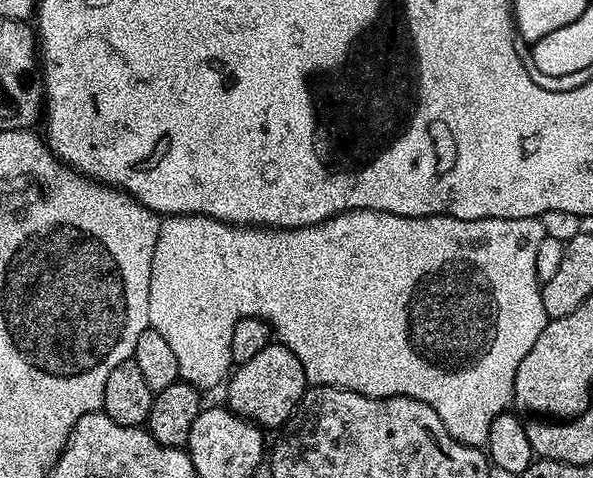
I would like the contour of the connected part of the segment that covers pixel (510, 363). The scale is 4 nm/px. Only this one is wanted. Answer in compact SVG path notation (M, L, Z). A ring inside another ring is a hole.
M347 211L312 227L265 229L255 225L223 223L205 215L169 215L161 222L158 241L154 245L148 321L153 329L166 337L171 351L178 356L180 379L195 387L207 389L215 383L223 384L229 378L233 366L230 337L234 337L234 325L246 317L255 317L268 322L273 336L286 349L290 349L298 361L302 361L302 369L311 386L341 387L371 399L420 399L436 409L438 417L442 417L442 425L446 425L448 432L459 443L483 448L490 437L491 423L513 406L514 377L518 373L518 365L522 365L522 357L534 349L534 341L538 341L549 320L546 309L542 309L542 284L536 268L538 245L542 245L544 237L539 218L459 219L449 215L402 217L385 211Z

